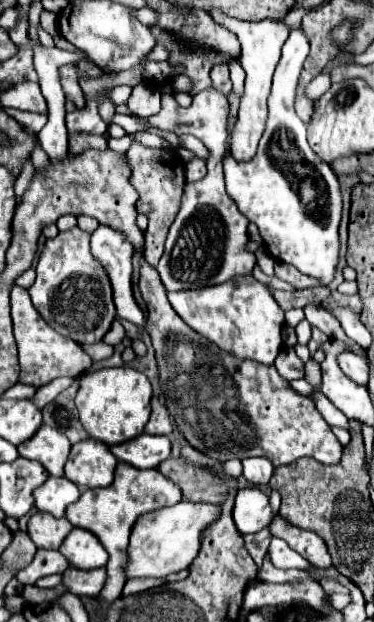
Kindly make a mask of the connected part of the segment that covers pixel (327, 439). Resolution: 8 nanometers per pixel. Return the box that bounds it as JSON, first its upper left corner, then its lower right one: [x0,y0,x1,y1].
[139,260,343,466]

